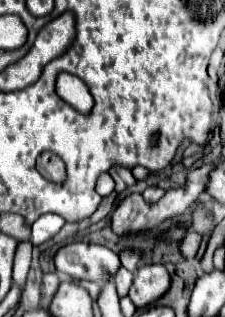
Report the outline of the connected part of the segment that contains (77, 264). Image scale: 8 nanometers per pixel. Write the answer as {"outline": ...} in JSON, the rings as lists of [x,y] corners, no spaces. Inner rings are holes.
{"outline":[[[73,243],[57,251],[55,265],[57,271],[69,275],[75,281],[93,281],[101,285],[115,277],[121,261],[117,253],[103,245]]]}

